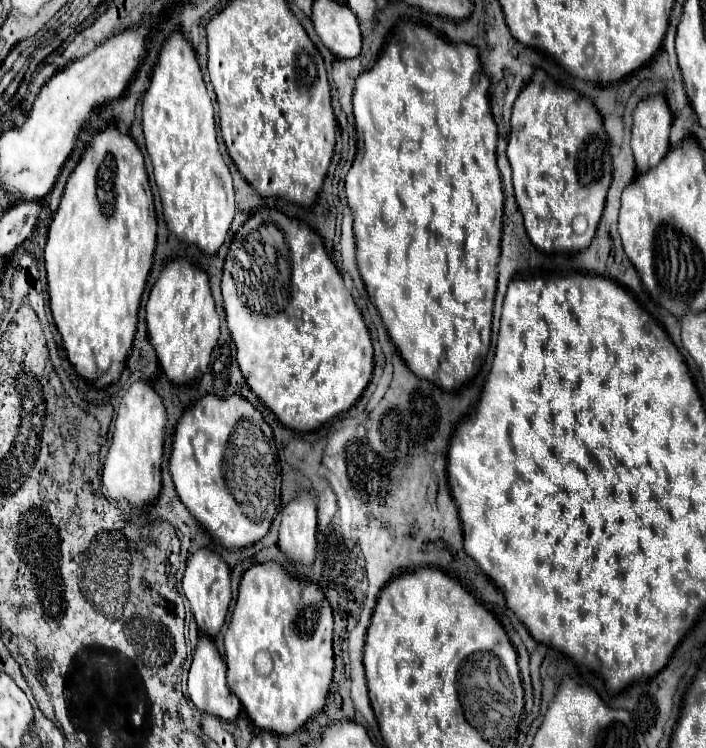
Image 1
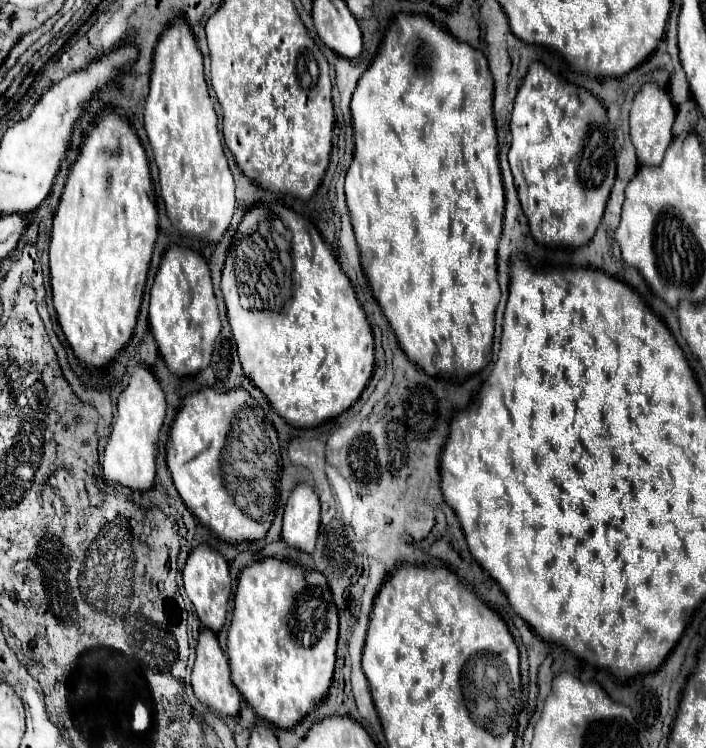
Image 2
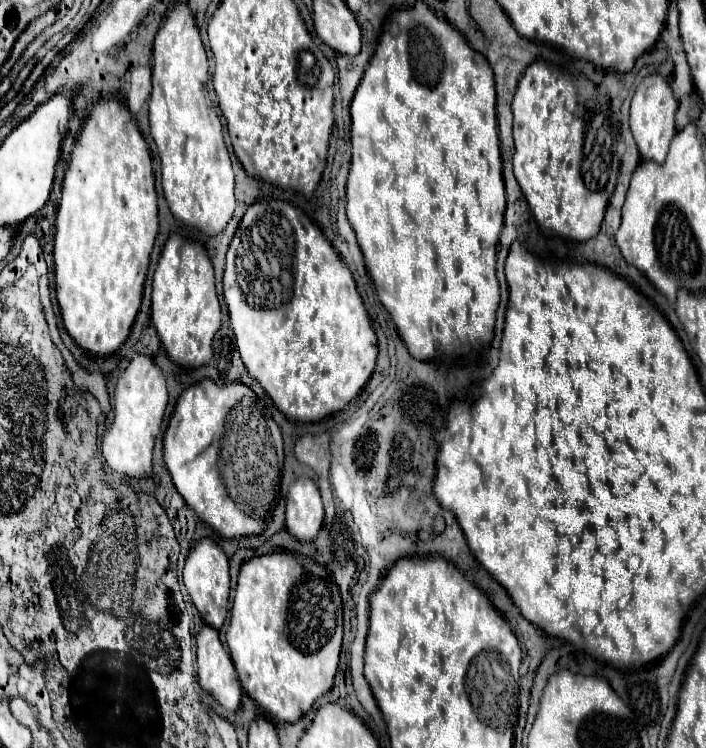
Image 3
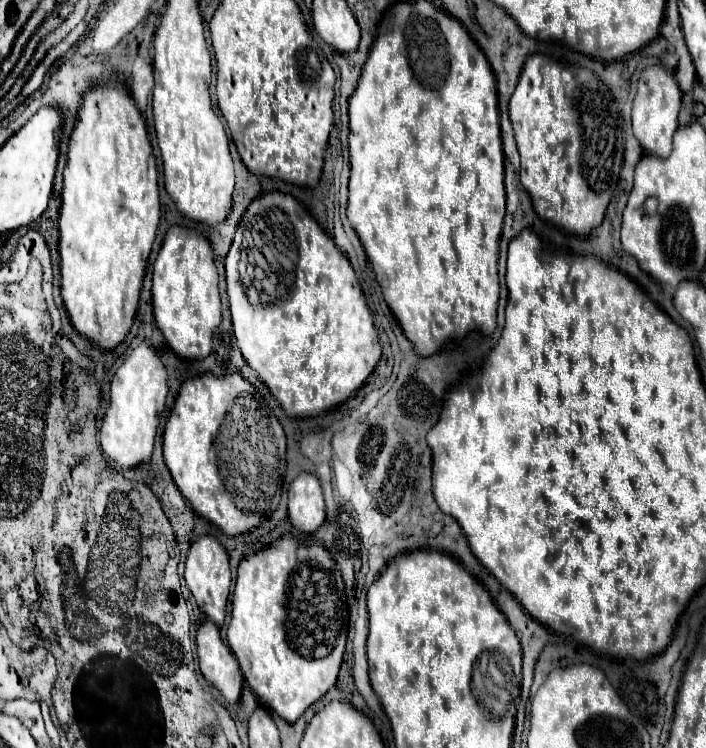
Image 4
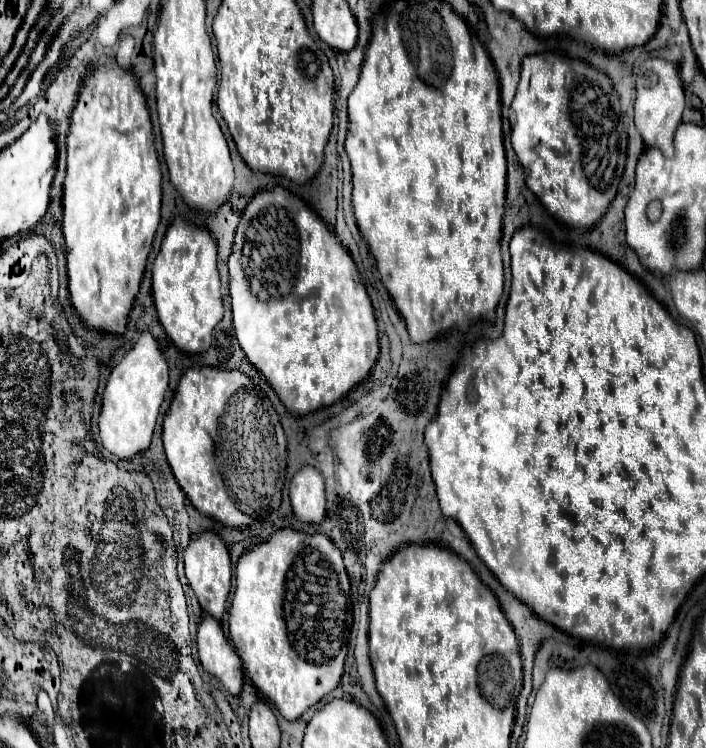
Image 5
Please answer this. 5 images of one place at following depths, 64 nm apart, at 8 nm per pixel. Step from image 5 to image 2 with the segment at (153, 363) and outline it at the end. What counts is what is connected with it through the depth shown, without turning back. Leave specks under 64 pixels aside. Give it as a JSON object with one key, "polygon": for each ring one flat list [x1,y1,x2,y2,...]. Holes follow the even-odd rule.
{"polygon":[[140,366,130,378,130,384,118,398,116,422,112,426,112,434,104,448,102,472,106,484,122,486,132,492,148,492,154,488,156,478,156,454,158,454,158,434,166,416,166,400,164,392,156,380,156,376]]}

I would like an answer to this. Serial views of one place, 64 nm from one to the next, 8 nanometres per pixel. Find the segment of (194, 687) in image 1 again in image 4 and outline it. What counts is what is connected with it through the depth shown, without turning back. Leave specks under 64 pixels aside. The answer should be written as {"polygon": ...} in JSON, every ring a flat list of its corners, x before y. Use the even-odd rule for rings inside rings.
{"polygon":[[206,620,196,636,200,672,202,676,230,702,238,702,242,692,242,674,230,648,222,642,220,630,214,622]]}

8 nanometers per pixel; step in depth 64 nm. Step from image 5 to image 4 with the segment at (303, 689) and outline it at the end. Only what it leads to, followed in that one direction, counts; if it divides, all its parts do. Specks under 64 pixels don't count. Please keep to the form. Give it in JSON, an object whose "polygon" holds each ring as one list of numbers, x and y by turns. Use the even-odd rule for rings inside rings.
{"polygon":[[290,534,238,566,226,640,262,706,290,724,336,684,348,632,342,594,344,582,330,552,320,544,300,546]]}

